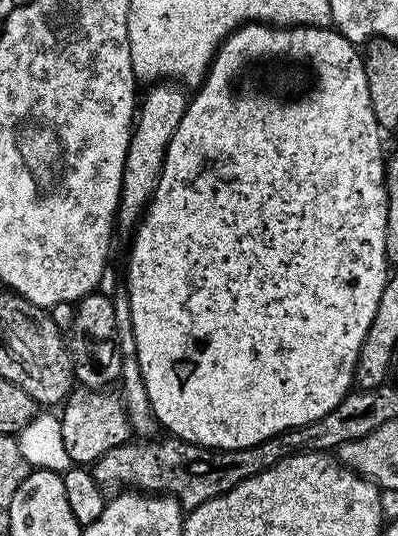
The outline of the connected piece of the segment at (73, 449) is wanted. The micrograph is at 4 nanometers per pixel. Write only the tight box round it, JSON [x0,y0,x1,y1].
[59,385,131,465]

